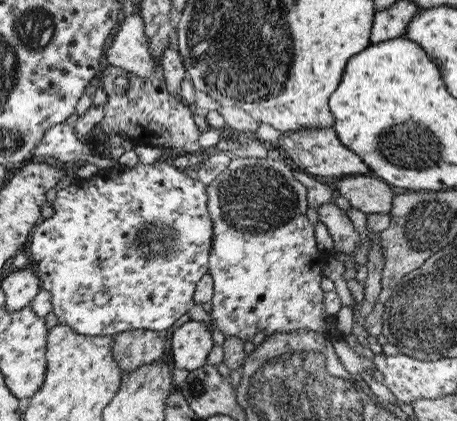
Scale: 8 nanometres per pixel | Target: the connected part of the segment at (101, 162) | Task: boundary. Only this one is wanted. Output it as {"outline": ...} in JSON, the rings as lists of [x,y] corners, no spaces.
{"outline":[[[66,123],[52,125],[46,130],[38,145],[32,150],[31,156],[62,161],[62,163],[74,165],[76,169],[78,169],[78,163],[90,163],[98,171],[104,171],[106,168],[119,164],[114,158],[90,155],[88,145],[81,143],[75,137],[72,127]]]}

